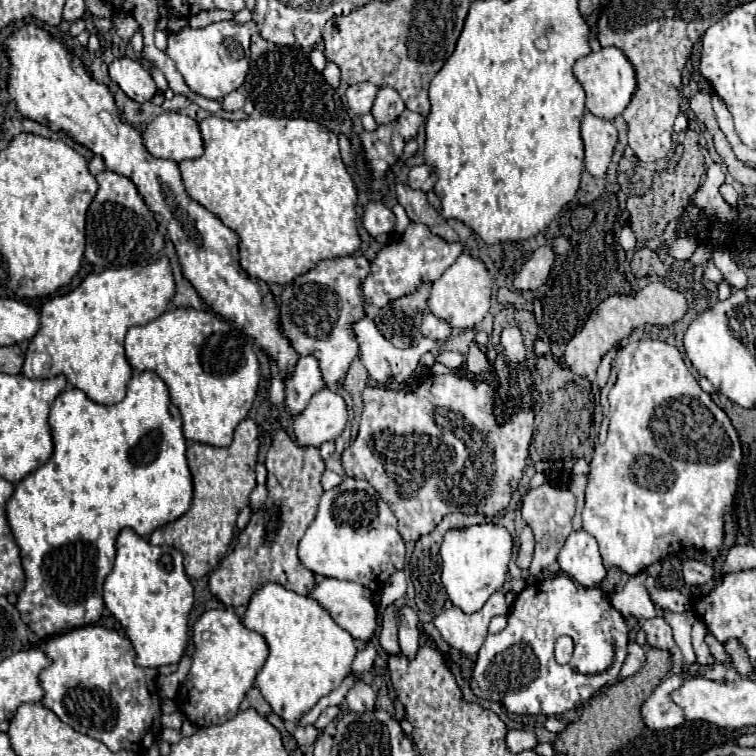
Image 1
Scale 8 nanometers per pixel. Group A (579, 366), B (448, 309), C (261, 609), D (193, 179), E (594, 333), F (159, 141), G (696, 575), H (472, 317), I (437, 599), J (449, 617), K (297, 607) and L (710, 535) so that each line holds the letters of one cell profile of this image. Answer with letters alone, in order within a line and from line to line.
A E
B H
C K
D
F
G
I
J
L

